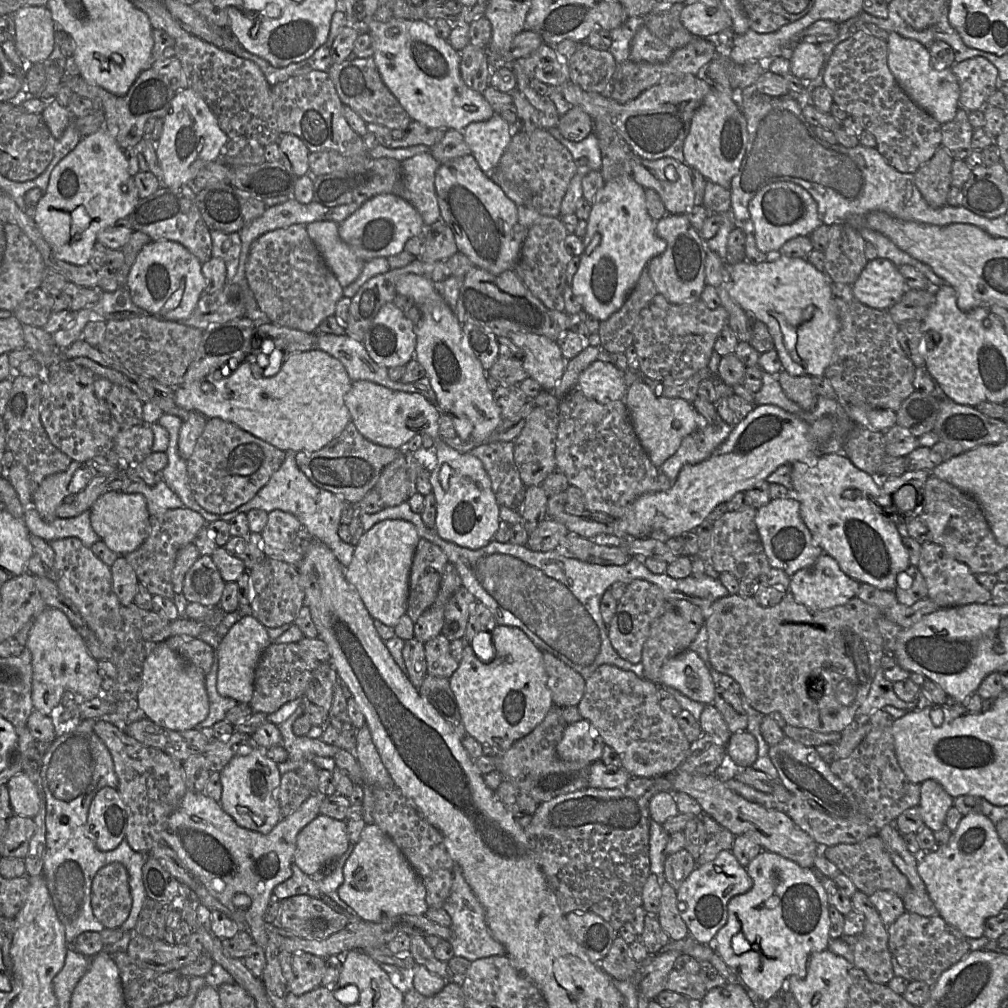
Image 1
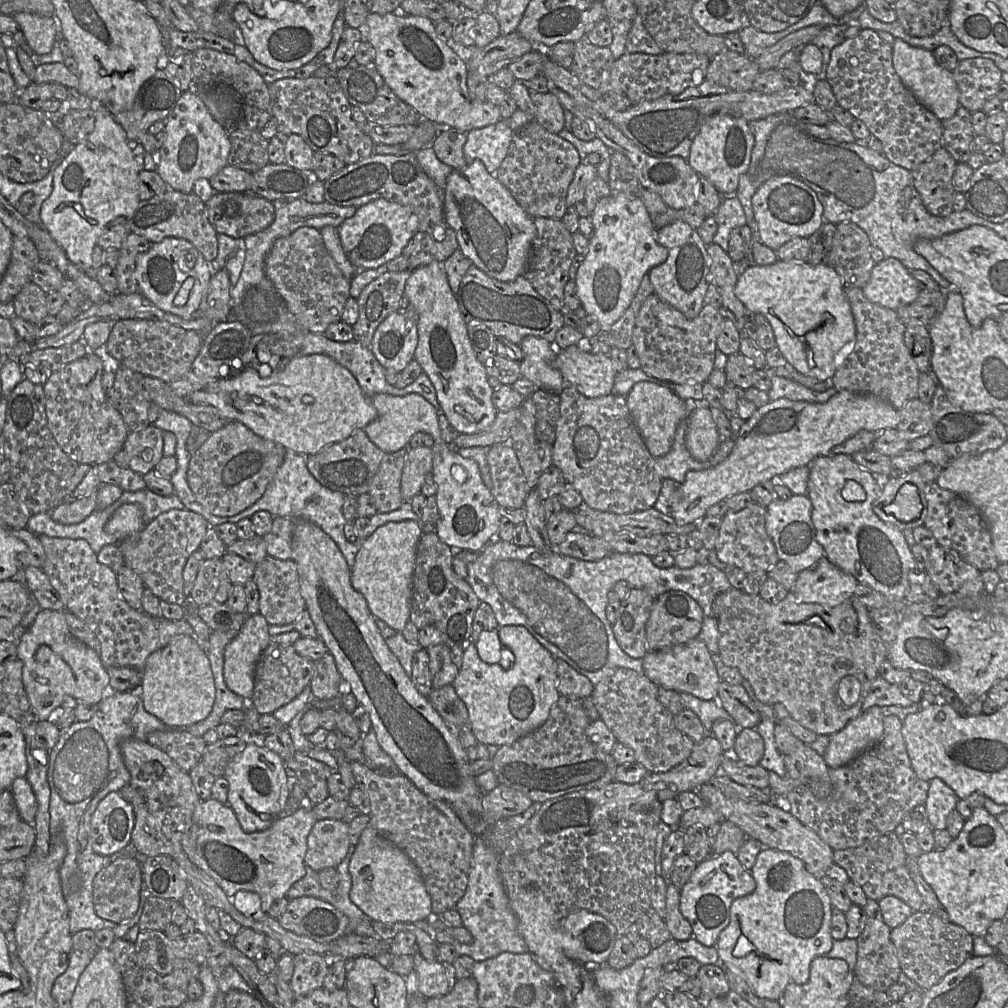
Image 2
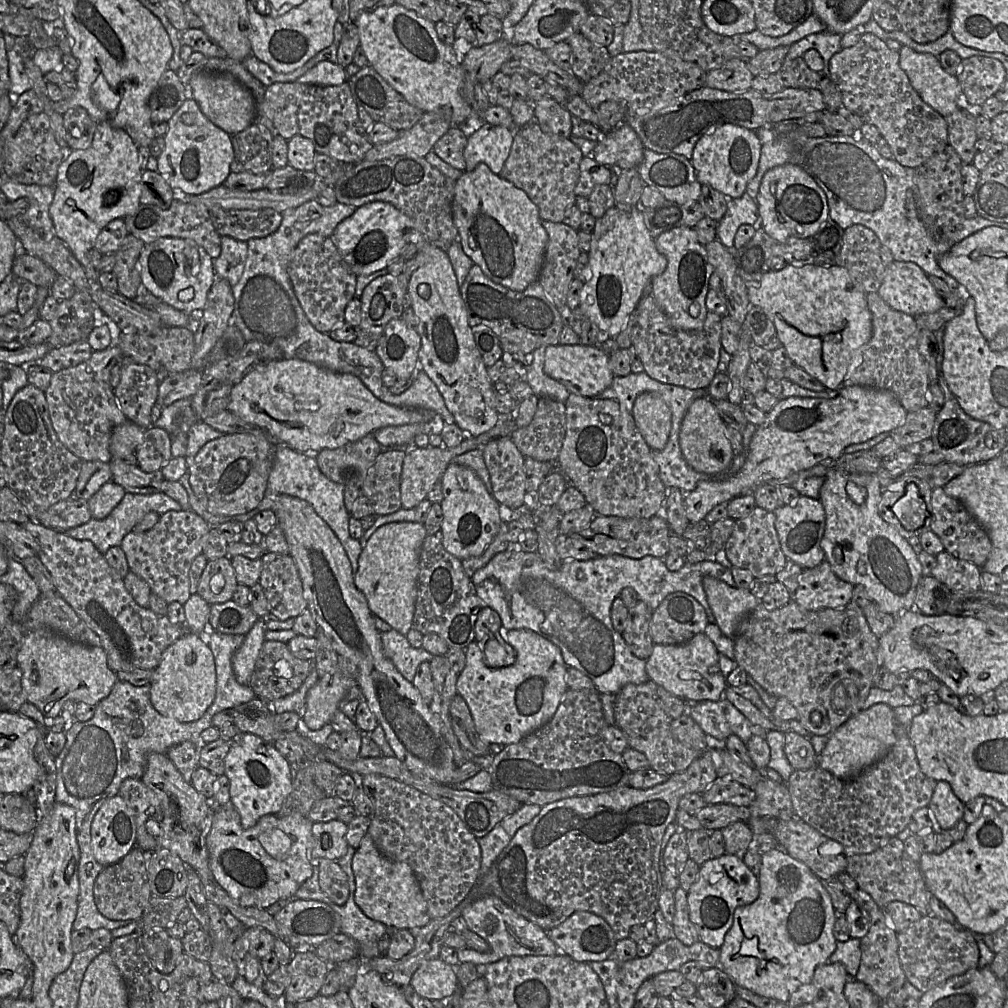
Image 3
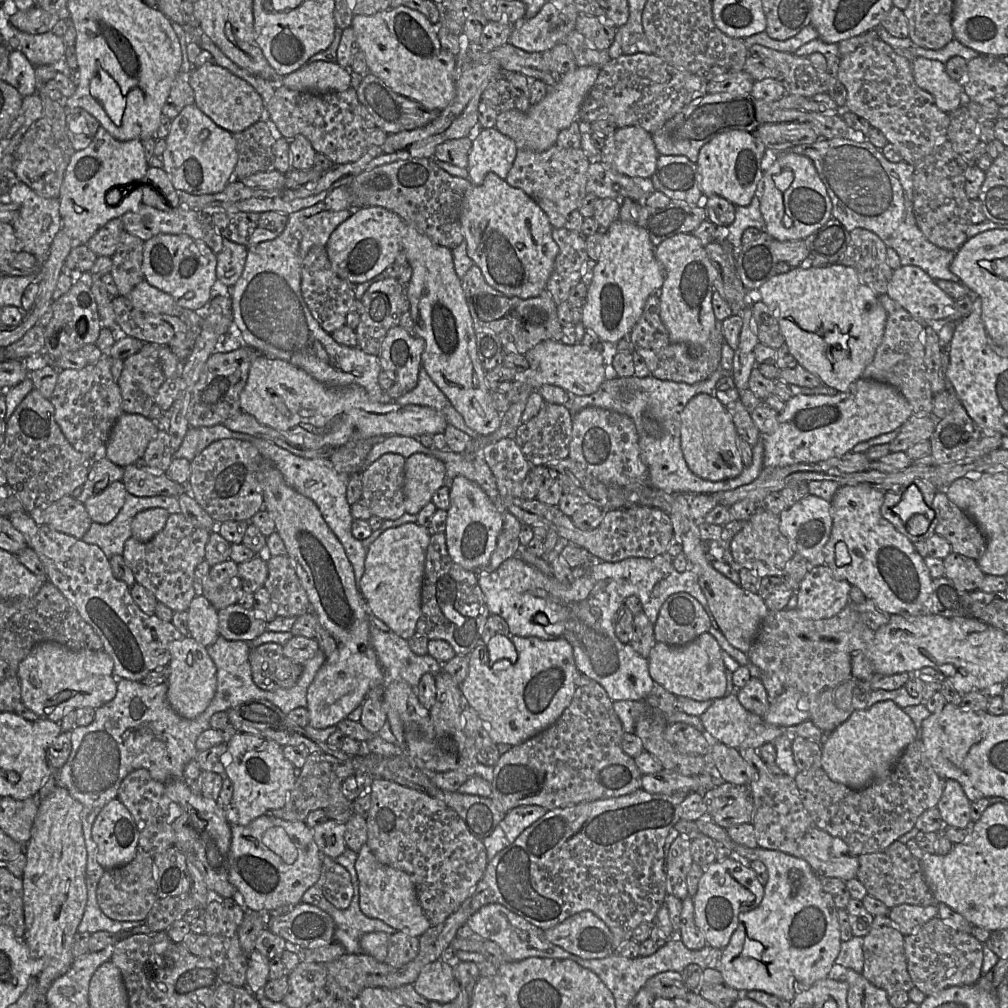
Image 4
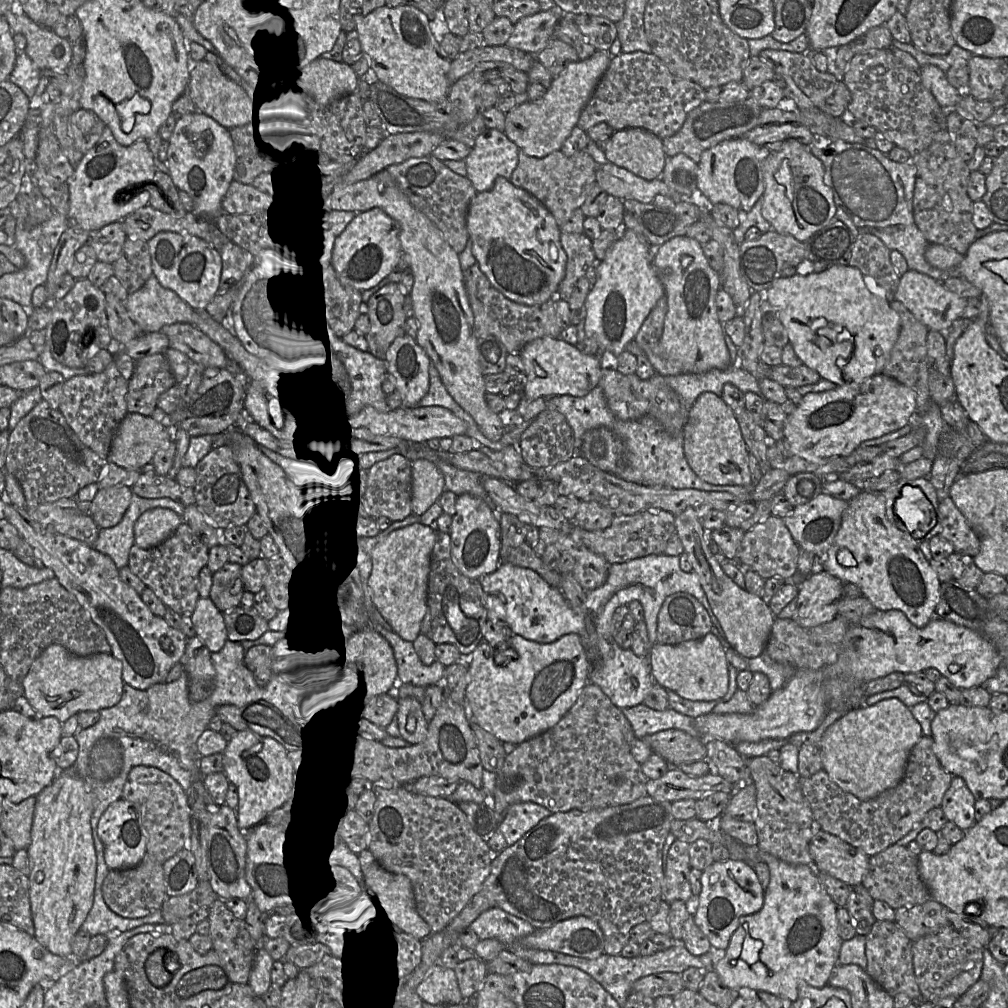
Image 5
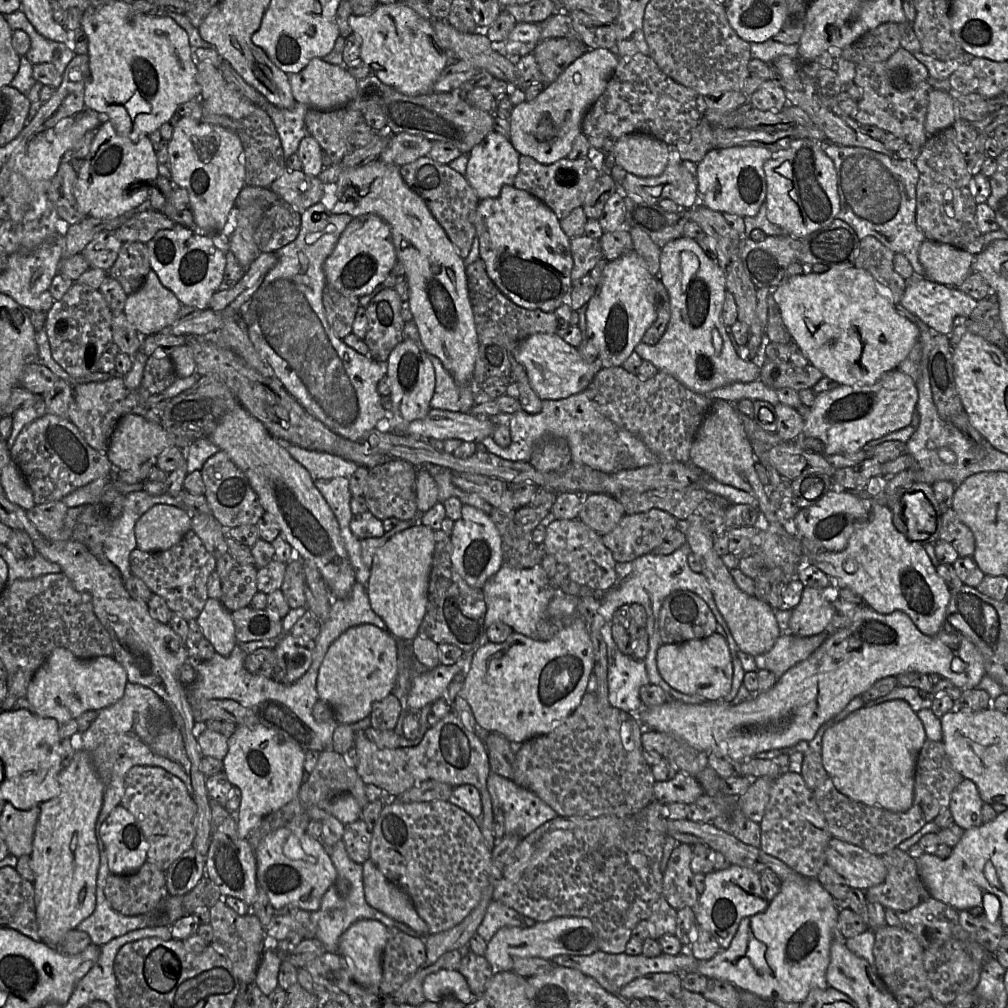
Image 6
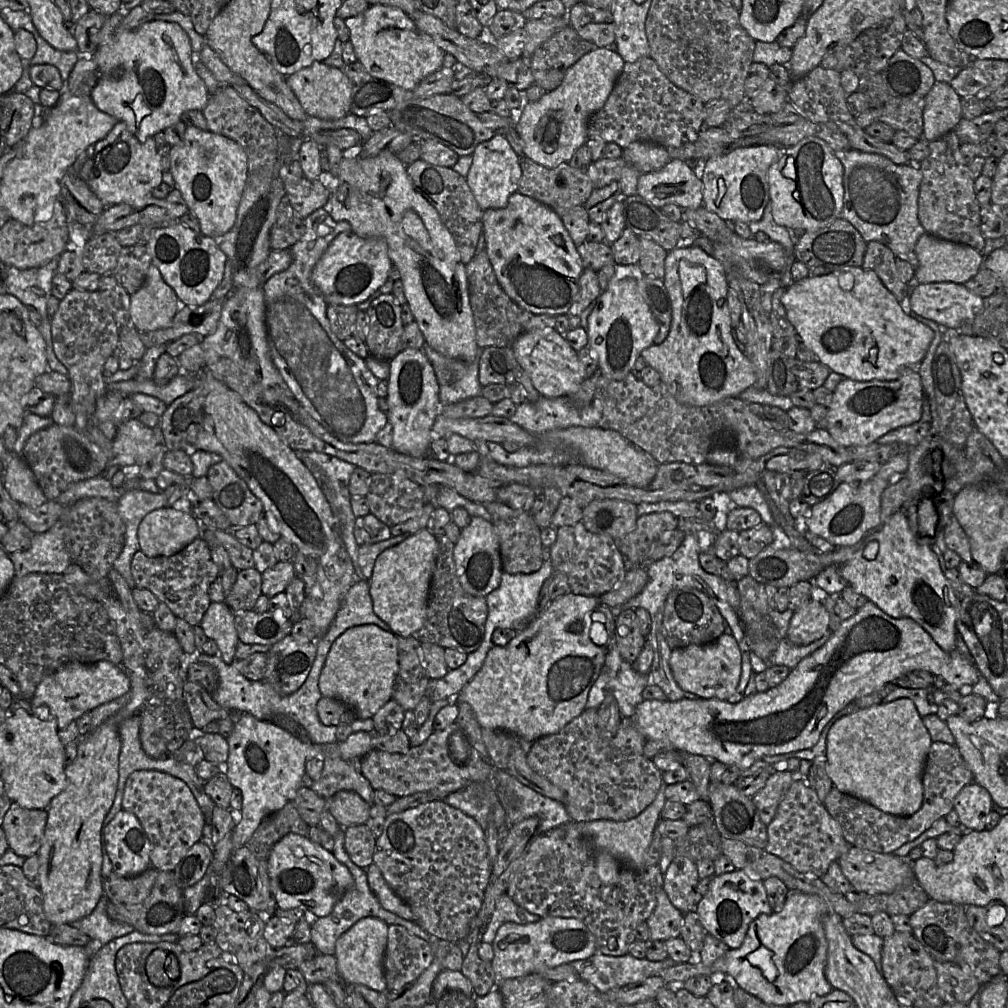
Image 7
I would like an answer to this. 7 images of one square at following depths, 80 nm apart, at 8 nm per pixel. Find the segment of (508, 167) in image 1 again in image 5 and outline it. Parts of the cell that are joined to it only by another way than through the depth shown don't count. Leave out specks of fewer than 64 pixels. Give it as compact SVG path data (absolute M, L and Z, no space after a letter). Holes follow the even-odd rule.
M519 149L518 163L509 181L541 202L560 227L575 209L582 206L588 191L595 183L597 166L593 157L586 152L566 156L560 149L543 158L536 158L526 155Z

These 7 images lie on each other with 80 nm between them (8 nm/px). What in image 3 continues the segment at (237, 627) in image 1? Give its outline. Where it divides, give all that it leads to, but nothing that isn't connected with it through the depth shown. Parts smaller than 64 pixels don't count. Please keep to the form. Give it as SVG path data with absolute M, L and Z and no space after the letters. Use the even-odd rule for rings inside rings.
M259 618L245 635L242 645L234 653L232 668L238 683L249 685L267 630L266 620Z

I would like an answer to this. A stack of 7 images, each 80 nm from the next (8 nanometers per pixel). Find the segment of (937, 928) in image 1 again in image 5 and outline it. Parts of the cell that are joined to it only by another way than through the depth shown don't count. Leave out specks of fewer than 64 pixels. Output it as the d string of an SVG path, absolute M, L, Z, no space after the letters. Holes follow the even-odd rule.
M951 925L912 942L913 967L922 1002L949 996L961 997L979 979L983 967L983 949L972 945Z

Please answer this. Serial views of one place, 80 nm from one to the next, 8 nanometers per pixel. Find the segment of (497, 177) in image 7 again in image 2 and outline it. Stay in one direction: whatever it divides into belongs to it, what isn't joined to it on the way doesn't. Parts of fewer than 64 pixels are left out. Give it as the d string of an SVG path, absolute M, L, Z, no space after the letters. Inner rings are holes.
M503 119L495 124L468 131L463 147L466 163L481 160L487 171L496 177L496 172L508 152L513 133L507 120Z

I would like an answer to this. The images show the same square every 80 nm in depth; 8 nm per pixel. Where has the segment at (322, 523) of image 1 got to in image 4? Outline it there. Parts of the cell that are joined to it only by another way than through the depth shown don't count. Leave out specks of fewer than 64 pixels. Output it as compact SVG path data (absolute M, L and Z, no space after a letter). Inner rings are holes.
M253 437L253 445L267 462L271 463L281 472L285 482L291 488L310 498L318 506L328 526L345 549L346 555L353 566L356 585L360 591L360 580L365 571L367 550L364 548L362 541L355 538L352 534L354 518L351 515L351 505L346 498L350 475L337 471L329 458L303 458L257 437Z

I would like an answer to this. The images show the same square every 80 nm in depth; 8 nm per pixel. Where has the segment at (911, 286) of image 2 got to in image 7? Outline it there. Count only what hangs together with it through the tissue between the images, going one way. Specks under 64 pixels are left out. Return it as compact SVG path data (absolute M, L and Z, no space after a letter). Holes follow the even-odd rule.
M953 282L920 283L913 289L910 288L909 305L913 313L930 319L936 322L938 325L951 329L957 329L966 322L972 322L976 315L983 310L984 298L970 292L964 284Z

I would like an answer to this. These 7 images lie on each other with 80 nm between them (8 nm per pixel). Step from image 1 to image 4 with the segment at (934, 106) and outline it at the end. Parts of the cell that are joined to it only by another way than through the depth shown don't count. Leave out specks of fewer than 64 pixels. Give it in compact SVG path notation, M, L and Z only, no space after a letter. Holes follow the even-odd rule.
M915 57L911 67L916 84L934 97L941 111L950 113L964 104L963 85L947 74L943 63Z

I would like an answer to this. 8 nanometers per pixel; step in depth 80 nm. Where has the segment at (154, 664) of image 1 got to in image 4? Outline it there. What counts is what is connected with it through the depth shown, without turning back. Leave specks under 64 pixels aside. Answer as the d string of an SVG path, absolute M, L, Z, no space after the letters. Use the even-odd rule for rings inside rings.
M190 635L170 642L168 650L171 660L168 664L167 699L171 708L181 717L194 719L206 710L217 688L217 668L207 648Z

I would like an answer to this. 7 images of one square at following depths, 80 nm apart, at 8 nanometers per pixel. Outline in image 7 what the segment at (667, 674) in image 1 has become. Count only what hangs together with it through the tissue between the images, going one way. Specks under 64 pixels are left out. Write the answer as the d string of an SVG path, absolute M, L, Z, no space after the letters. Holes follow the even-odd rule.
M723 633L716 640L704 645L689 645L673 649L669 661L673 677L684 691L702 699L727 700L735 693L742 670L742 656L733 635Z

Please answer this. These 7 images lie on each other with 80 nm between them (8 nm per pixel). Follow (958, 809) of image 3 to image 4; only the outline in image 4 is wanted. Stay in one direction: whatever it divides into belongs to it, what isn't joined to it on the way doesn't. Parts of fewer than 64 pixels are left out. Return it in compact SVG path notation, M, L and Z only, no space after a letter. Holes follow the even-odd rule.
M946 780L936 808L948 826L966 828L971 822L971 802L956 780Z

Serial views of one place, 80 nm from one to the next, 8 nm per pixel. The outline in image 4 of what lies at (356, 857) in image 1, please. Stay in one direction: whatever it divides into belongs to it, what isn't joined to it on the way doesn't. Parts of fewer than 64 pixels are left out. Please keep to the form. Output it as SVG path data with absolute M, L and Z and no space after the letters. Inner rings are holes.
M365 843L357 854L355 869L359 879L359 906L370 918L380 919L398 931L420 937L431 923L419 903L415 885L404 871L382 864Z

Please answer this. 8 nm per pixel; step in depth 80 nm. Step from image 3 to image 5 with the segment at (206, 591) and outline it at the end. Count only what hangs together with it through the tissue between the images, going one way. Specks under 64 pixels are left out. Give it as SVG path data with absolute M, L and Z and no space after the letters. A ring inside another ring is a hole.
M227 562L213 573L209 598L221 612L240 606L245 592L240 564Z

